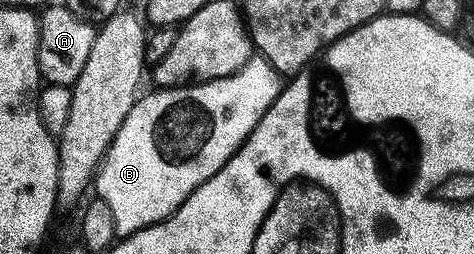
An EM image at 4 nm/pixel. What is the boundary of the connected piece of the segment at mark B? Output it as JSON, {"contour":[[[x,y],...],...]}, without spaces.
{"contour":[[[252,56],[235,74],[224,78],[171,89],[155,88],[152,94],[144,93],[129,116],[125,116],[125,124],[121,124],[117,136],[111,141],[93,183],[98,197],[103,198],[105,204],[109,204],[109,212],[113,212],[116,235],[136,234],[170,216],[241,149],[253,128],[257,128],[261,116],[265,116],[267,109],[277,100],[280,89],[280,74],[267,63],[266,58]]]}

